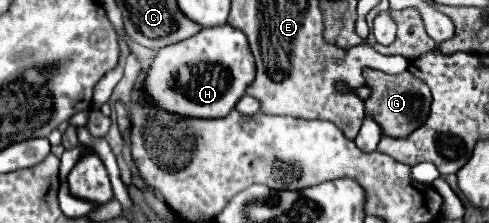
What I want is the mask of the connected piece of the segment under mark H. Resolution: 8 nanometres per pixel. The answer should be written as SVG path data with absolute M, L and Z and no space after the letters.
M228 23L202 29L196 37L168 45L154 57L146 77L148 97L172 113L186 117L224 117L256 77L256 65L246 35Z

